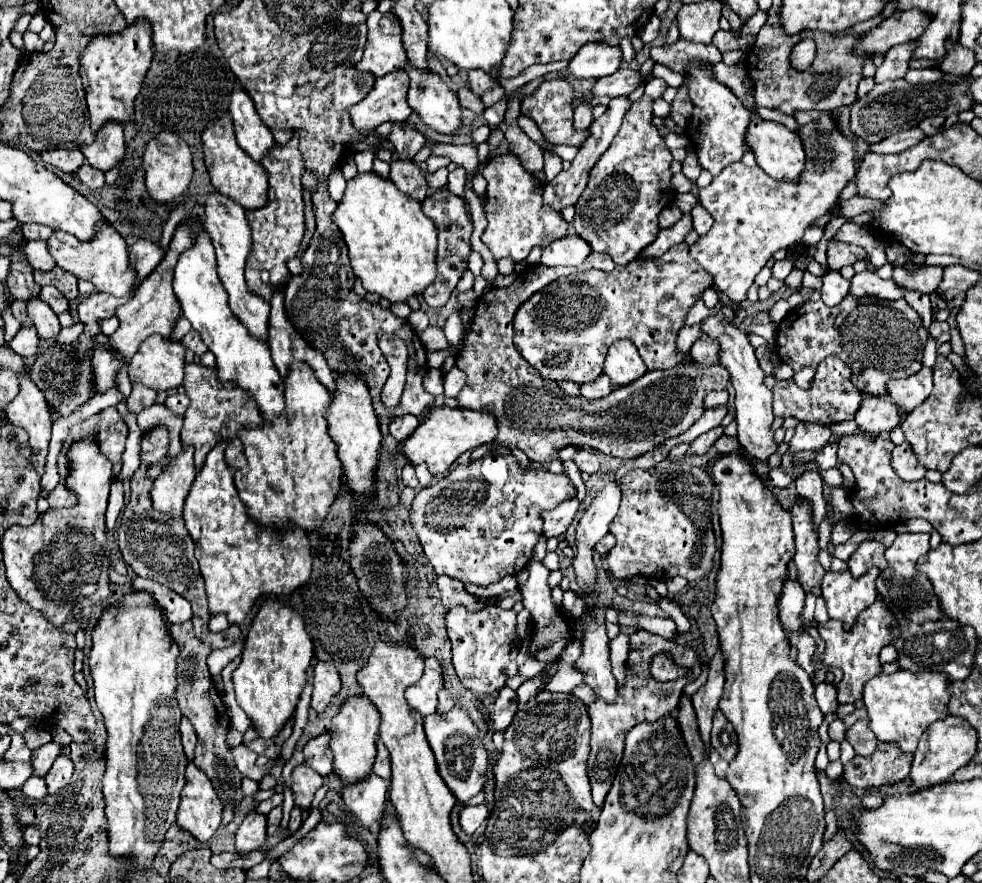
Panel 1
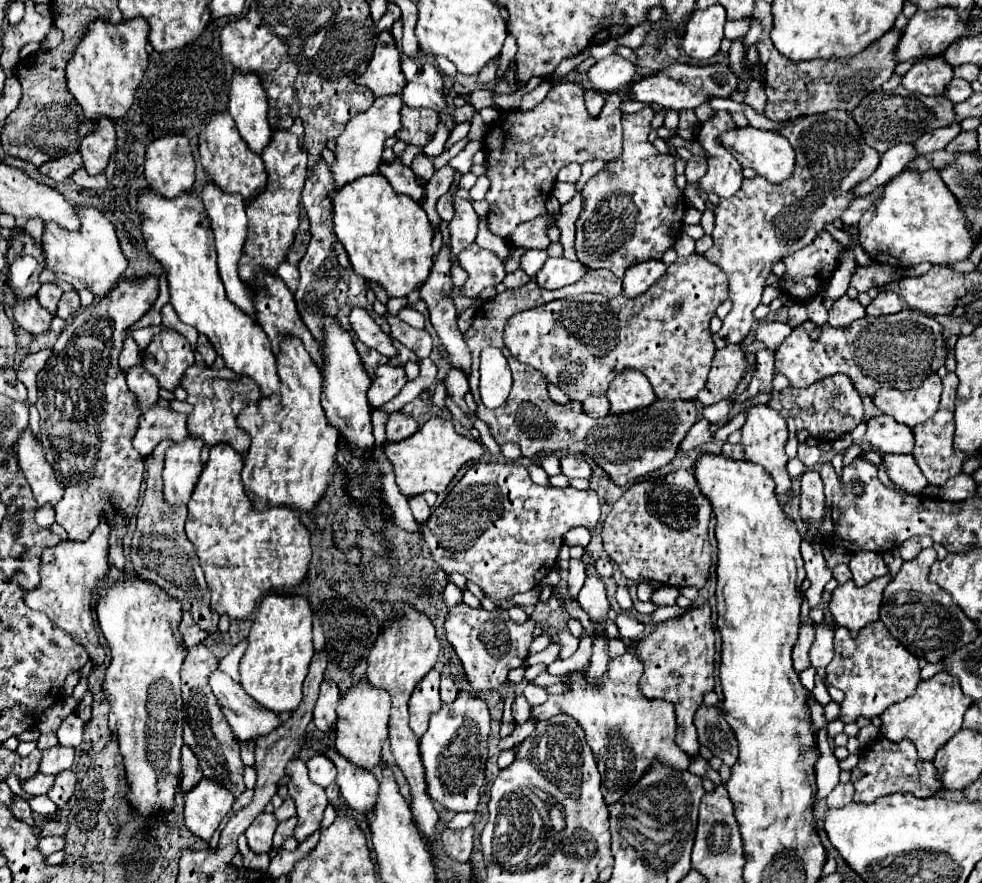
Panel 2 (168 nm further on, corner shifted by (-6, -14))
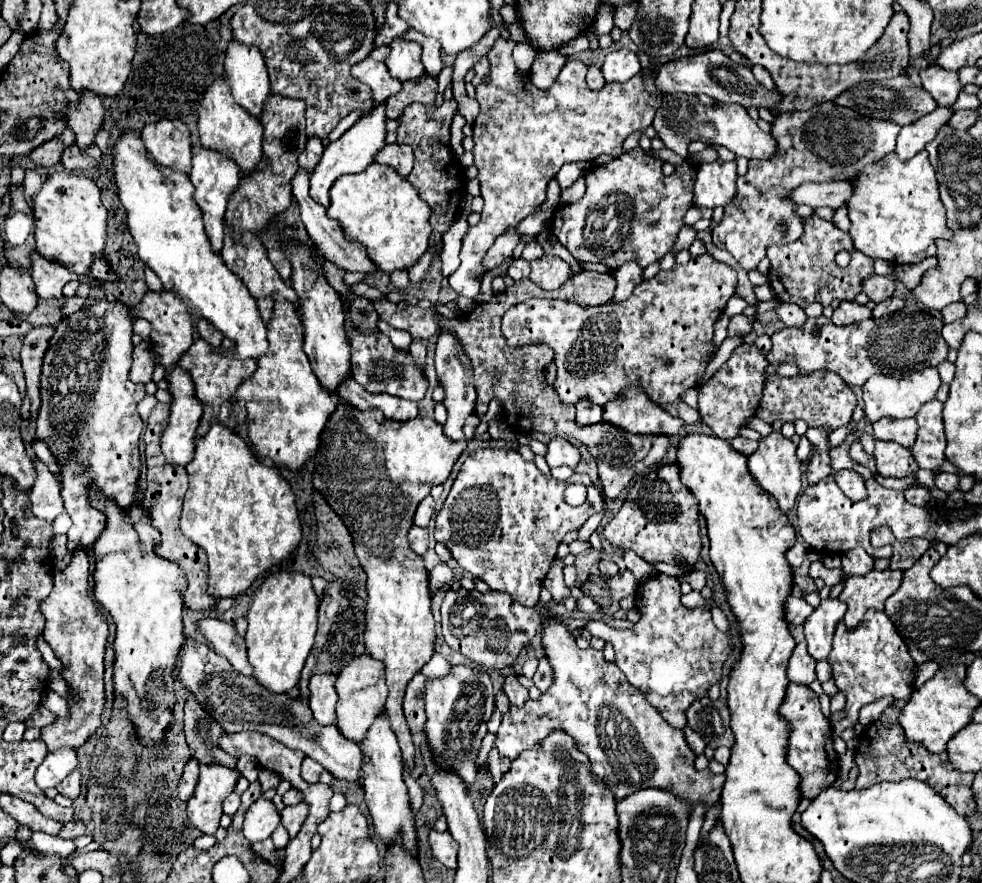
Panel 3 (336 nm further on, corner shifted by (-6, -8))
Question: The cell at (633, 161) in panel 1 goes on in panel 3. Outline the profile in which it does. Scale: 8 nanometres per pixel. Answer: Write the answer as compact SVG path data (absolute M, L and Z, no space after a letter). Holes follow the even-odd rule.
M640 146L620 158L614 158L610 164L592 168L586 174L586 194L578 202L562 204L554 210L550 222L550 234L580 262L600 262L610 268L620 268L624 262L636 262L642 268L660 260L668 254L676 242L680 228L684 226L684 214L694 204L692 188L696 180L696 166L689 160L676 165L675 173L666 176L662 173L662 162L648 156Z

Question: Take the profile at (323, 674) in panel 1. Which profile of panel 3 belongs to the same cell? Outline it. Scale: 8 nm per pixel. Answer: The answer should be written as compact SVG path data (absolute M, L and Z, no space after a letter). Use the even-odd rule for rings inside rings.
M314 674L310 678L310 698L308 698L308 704L314 712L314 718L322 724L322 726L328 726L328 724L334 724L336 722L336 712L334 712L334 706L336 706L336 692L334 692L334 680L336 676L334 674Z

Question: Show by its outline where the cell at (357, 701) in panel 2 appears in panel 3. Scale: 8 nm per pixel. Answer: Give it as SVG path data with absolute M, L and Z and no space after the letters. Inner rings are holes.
M362 654L360 658L350 660L344 666L344 670L340 670L340 674L334 682L334 688L338 694L338 702L336 702L338 728L348 740L360 744L364 740L368 728L376 720L376 716L384 710L384 702L388 696L388 688L384 682L384 662L374 660L370 654Z

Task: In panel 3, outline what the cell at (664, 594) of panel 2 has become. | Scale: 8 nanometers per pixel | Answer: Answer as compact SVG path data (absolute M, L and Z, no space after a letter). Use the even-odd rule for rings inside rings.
M656 574L648 578L646 582L640 582L636 590L636 608L642 614L642 618L630 630L614 630L608 624L596 622L596 620L590 622L586 628L590 630L592 636L598 636L614 646L616 666L626 674L628 682L636 686L648 698L652 706L658 708L664 720L672 724L674 728L684 728L686 726L684 712L696 698L708 694L708 688L716 684L718 678L722 678L722 666L732 654L734 644L728 634L720 632L714 626L710 608L686 608L680 604L680 582L674 576Z

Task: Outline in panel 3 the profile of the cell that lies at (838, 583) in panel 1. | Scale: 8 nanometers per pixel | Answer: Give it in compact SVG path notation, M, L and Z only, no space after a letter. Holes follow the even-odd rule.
M872 570L866 576L848 576L840 600L848 604L844 624L856 628L868 608L884 610L884 602L896 588L900 588L902 572L900 570Z

